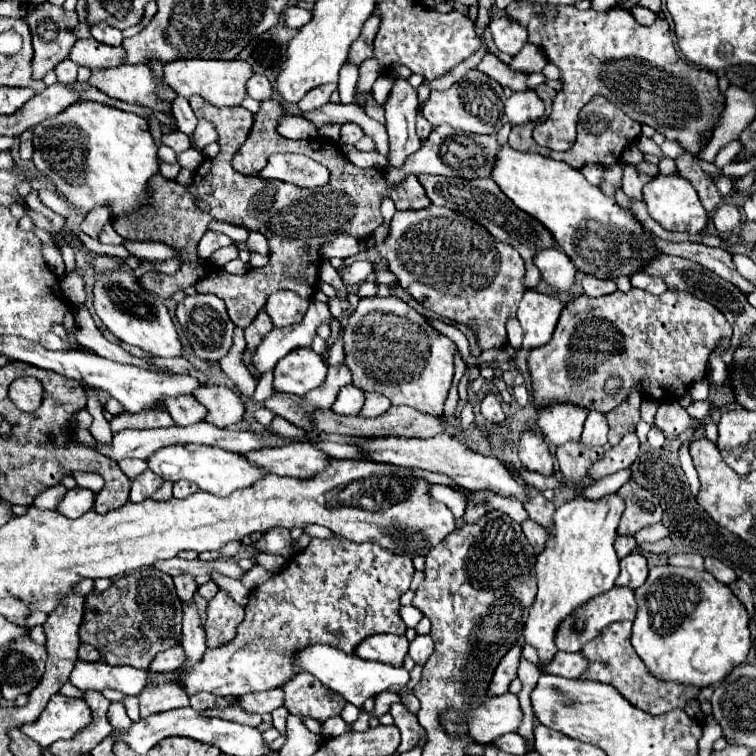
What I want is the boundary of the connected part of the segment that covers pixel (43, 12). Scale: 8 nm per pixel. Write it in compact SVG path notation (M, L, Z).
M50 2L44 4L36 4L28 8L28 16L26 22L30 26L32 32L32 44L34 44L34 58L32 58L32 70L34 70L34 78L42 80L44 74L48 70L52 70L58 62L66 60L70 54L70 48L76 42L76 36L72 32L72 28L78 26L78 16L76 12L68 12L60 6L54 6Z

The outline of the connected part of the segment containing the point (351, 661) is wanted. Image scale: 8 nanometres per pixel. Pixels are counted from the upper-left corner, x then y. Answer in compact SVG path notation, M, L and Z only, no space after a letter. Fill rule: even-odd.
M312 644L312 646L306 646L298 652L294 652L294 664L298 666L300 672L312 674L324 686L342 694L348 702L352 702L358 708L362 708L366 698L374 698L382 690L388 690L390 686L406 686L410 682L410 674L404 666L390 666L390 664L382 664L382 662L362 660L354 654L346 654L346 652L326 646L326 644Z

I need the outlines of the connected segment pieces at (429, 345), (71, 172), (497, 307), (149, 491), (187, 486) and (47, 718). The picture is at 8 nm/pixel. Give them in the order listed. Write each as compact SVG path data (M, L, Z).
M372 296L362 298L358 302L356 312L350 318L342 320L344 326L344 362L348 370L352 372L352 384L364 392L378 392L390 398L392 406L412 406L420 412L442 416L444 414L444 402L452 384L454 376L454 352L456 344L438 334L424 316L420 316L410 304L406 304L400 298L388 296Z
M78 100L70 108L62 110L58 116L46 118L42 120L42 124L34 128L32 162L36 164L38 172L46 172L50 184L74 208L88 212L94 206L108 206L114 218L116 214L126 214L134 208L140 208L142 200L146 200L146 184L150 176L158 174L158 148L152 140L148 122L144 118L100 102Z
M428 206L422 210L396 212L390 220L388 238L374 248L382 258L388 260L388 266L398 284L428 312L440 318L448 318L448 322L468 326L474 332L478 348L482 352L506 346L506 322L508 318L516 316L522 292L526 292L524 260L510 244L496 240L486 228L460 212L440 206Z
M144 470L140 476L136 476L132 480L132 488L130 488L130 500L132 502L142 502L146 498L150 498L162 484L164 480L160 476L154 476L154 472Z
M178 480L174 482L174 496L182 498L182 496L190 496L198 490L198 486L194 482L188 482L188 480Z
M50 700L38 720L22 724L20 730L36 740L42 748L58 740L70 740L80 728L88 726L92 716L86 716L86 706L80 700Z

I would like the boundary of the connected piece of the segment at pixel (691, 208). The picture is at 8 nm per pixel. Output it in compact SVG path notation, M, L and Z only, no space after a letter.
M654 176L642 190L642 200L648 208L648 214L664 228L670 232L688 232L688 234L700 234L706 228L708 214L704 206L698 200L698 194L694 192L692 184L684 180L682 176Z

